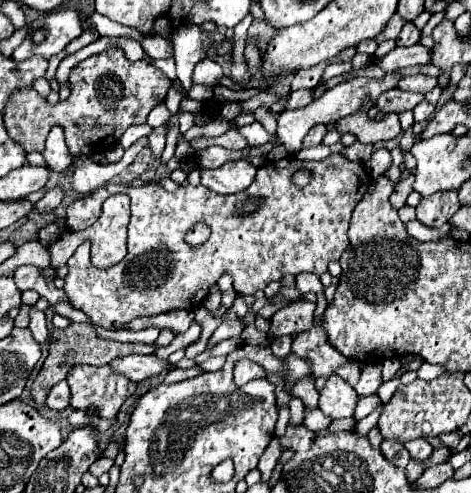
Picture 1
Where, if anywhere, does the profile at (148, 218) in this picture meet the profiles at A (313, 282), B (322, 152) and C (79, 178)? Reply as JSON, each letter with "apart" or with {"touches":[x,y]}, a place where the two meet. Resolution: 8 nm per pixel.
{"A":{"touches":[307,272]},"B":{"touches":[316,160]},"C":{"touches":[95,188]}}

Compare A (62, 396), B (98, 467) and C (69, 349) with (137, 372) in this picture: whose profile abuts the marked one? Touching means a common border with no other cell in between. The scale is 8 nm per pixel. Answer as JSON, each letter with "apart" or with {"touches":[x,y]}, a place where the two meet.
{"A":"apart","B":"apart","C":{"touches":[129,354]}}

